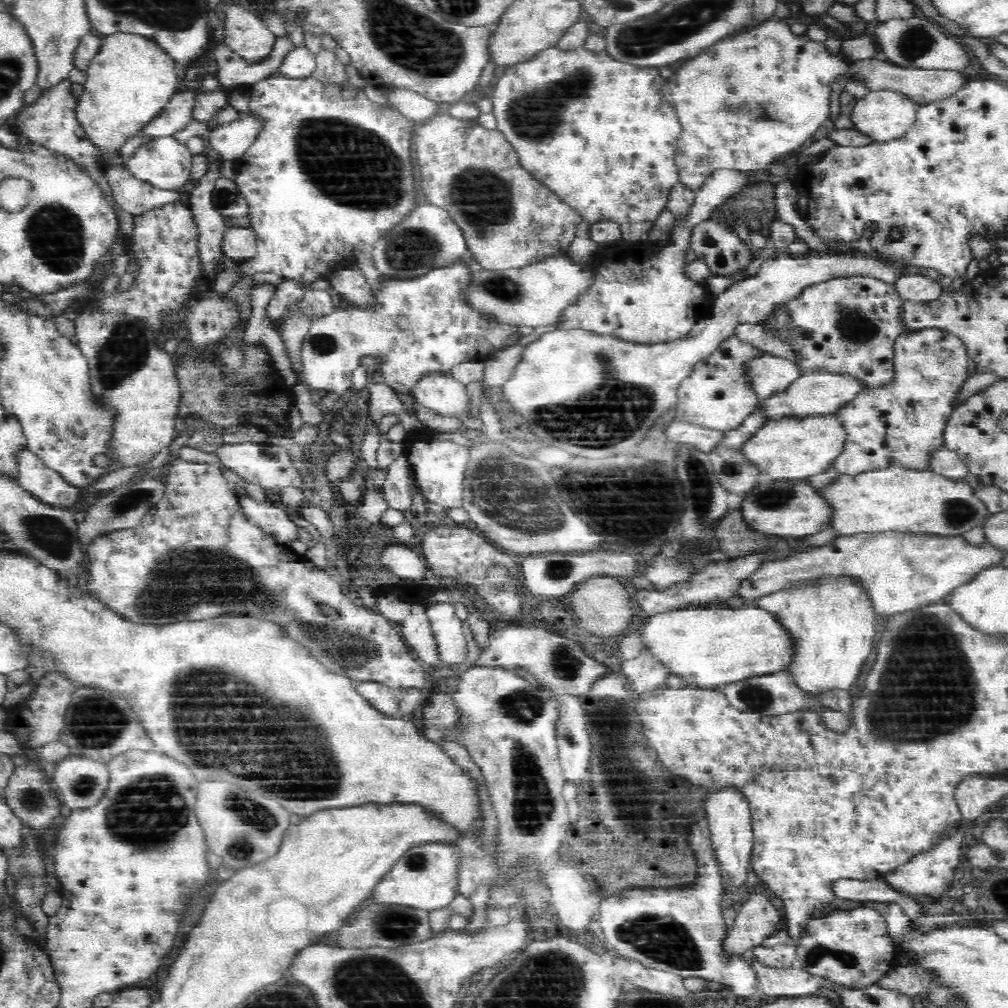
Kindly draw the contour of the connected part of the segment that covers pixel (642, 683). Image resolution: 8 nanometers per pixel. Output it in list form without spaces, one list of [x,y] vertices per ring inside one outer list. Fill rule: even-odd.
[[[643,648],[638,656],[625,660],[619,666],[619,671],[632,681],[636,698],[647,690],[654,690],[666,685],[666,680],[671,673],[670,667],[666,667],[664,662],[660,661],[658,657],[654,657],[652,651],[646,648]]]

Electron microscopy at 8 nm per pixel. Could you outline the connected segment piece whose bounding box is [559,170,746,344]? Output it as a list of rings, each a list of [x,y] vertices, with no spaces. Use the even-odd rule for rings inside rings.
[[[720,170],[695,195],[690,220],[684,222],[684,224],[676,224],[674,236],[672,236],[672,240],[666,248],[651,250],[645,244],[640,244],[639,246],[633,246],[631,250],[624,248],[624,246],[612,246],[599,251],[598,258],[590,263],[597,271],[594,286],[590,288],[589,293],[581,299],[577,306],[570,307],[565,311],[562,320],[559,322],[562,329],[582,329],[597,334],[612,334],[614,337],[635,343],[667,343],[687,338],[702,320],[711,315],[714,302],[714,300],[706,297],[701,283],[692,282],[681,271],[681,268],[690,260],[688,246],[691,228],[703,220],[710,219],[710,214],[714,208],[718,208],[718,206],[722,206],[738,197],[738,194],[741,194],[740,190],[745,186],[746,182],[741,174],[731,173],[729,170]]]

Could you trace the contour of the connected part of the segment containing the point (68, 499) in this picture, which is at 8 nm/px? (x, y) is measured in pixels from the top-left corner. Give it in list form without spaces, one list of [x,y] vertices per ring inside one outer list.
[[[29,450],[21,453],[18,484],[36,500],[54,507],[72,506],[79,489],[68,484],[60,474],[50,470]]]

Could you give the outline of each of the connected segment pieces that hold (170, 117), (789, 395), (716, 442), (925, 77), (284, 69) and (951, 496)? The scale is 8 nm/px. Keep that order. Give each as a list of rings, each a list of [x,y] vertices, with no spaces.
[[[182,86],[170,99],[164,112],[154,120],[143,135],[164,138],[182,132],[194,120],[194,111],[199,104],[200,94],[207,92],[204,87],[188,89]]]
[[[814,369],[806,372],[788,390],[782,394],[776,394],[772,398],[762,399],[759,405],[768,411],[770,418],[780,417],[805,417],[806,415],[834,413],[850,402],[856,400],[858,396],[866,393],[869,386],[862,379],[842,372],[830,372],[824,369]]]
[[[674,420],[668,430],[668,438],[680,444],[686,444],[702,454],[708,454],[717,446],[722,445],[727,432],[724,430],[713,430],[710,428],[686,424],[679,420]]]
[[[866,59],[856,61],[853,65],[853,70],[848,76],[843,77],[836,86],[834,86],[833,97],[830,98],[830,116],[829,119],[834,121],[839,118],[840,108],[840,94],[843,91],[844,84],[853,76],[859,76],[864,80],[864,84],[875,91],[878,89],[897,90],[898,92],[906,94],[906,96],[914,99],[920,106],[931,104],[935,101],[941,101],[952,94],[957,94],[958,90],[965,89],[970,85],[968,75],[961,71],[947,71],[947,70],[926,70],[925,68],[900,66],[892,64],[889,61],[880,61],[876,59]]]
[[[304,44],[294,47],[294,50],[287,52],[282,59],[280,66],[269,74],[271,78],[306,78],[313,75],[317,67],[315,54]]]
[[[890,465],[886,468],[881,469],[872,469],[866,472],[861,472],[858,474],[843,474],[832,484],[832,486],[828,486],[828,488],[822,490],[823,494],[827,499],[829,499],[834,509],[837,512],[834,514],[834,522],[832,524],[831,530],[835,530],[838,532],[839,536],[856,534],[856,533],[877,533],[885,530],[913,530],[913,531],[926,531],[934,534],[943,534],[943,535],[962,535],[967,534],[976,526],[983,525],[990,516],[993,514],[988,510],[986,503],[982,501],[980,497],[977,495],[977,489],[974,486],[970,486],[970,482],[967,482],[963,478],[959,479],[951,479],[943,477],[939,474],[934,474],[933,472],[928,471],[926,468],[924,469],[916,469],[912,467],[907,467],[904,465]]]

